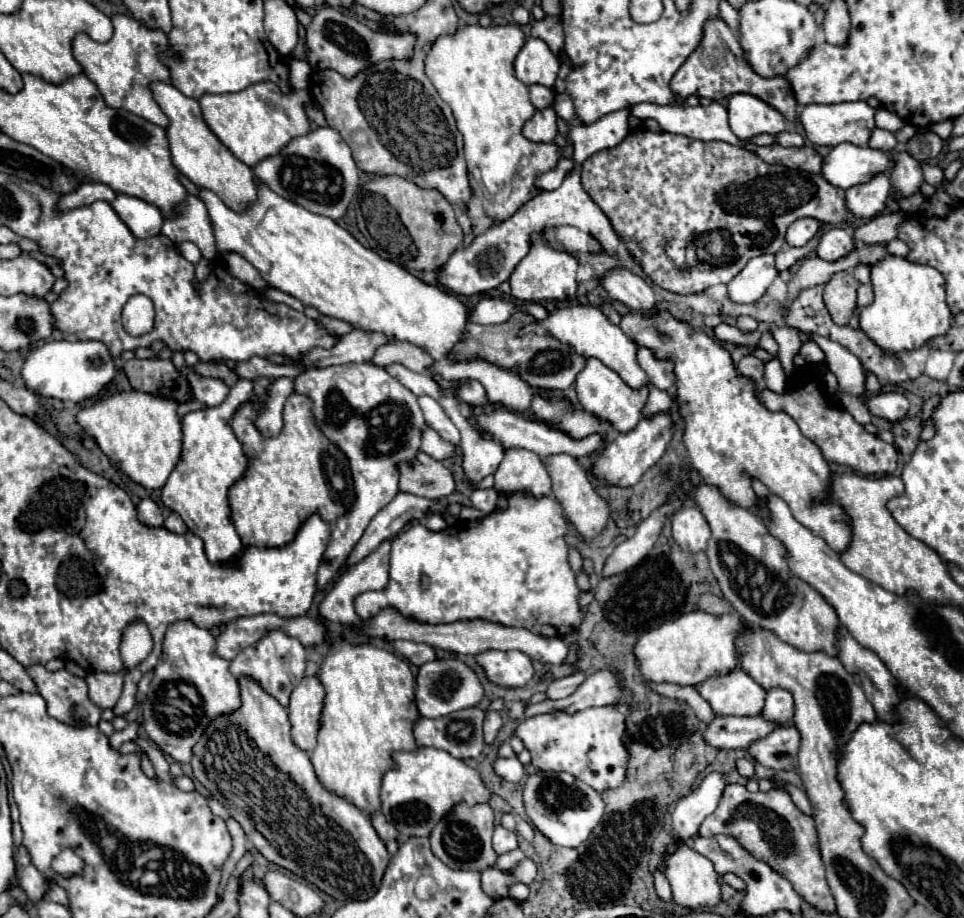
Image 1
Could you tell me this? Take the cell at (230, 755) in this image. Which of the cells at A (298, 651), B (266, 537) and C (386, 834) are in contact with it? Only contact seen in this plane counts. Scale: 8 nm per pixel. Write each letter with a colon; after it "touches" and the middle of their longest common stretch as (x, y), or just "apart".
A: touches (264, 690)
B: apart
C: touches (375, 829)

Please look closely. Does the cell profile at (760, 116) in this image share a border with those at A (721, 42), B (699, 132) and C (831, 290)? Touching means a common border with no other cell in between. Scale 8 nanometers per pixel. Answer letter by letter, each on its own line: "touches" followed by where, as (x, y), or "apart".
A: touches (764, 101)
B: touches (731, 127)
C: apart

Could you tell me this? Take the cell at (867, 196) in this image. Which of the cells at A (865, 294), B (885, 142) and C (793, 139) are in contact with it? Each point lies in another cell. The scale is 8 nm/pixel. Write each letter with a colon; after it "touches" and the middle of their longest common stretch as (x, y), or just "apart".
A: apart
B: apart
C: apart

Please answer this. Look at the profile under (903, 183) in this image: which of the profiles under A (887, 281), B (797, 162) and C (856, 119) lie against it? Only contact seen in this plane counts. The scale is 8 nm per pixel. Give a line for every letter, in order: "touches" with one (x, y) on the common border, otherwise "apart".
A: apart
B: apart
C: apart

